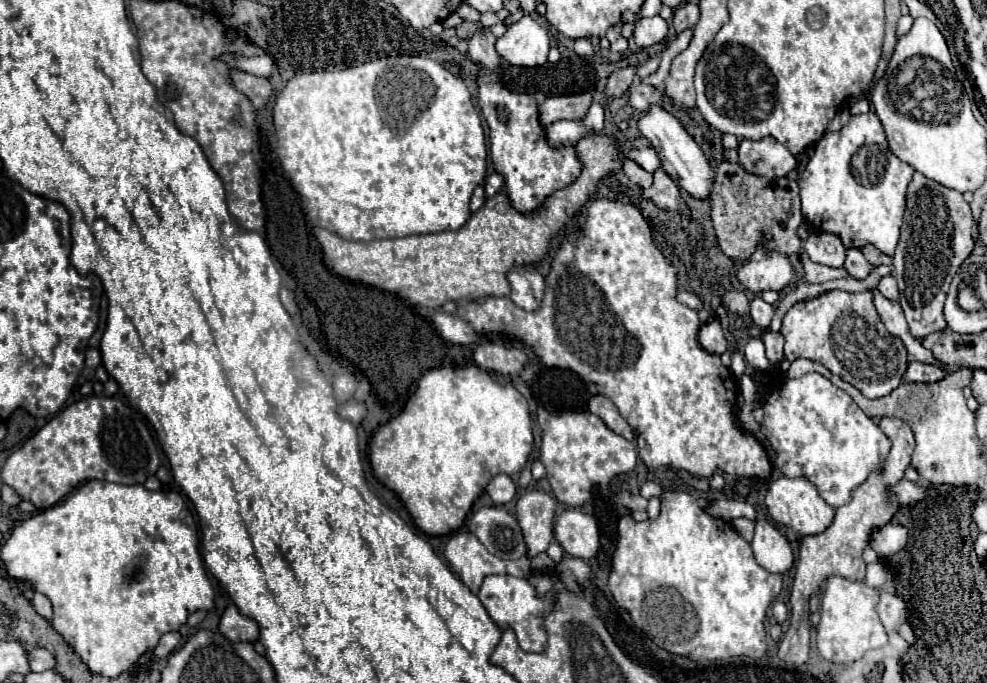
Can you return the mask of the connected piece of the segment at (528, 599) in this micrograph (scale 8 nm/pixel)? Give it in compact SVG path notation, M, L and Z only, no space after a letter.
M487 576L479 588L477 598L489 612L489 616L501 626L501 628L511 628L517 634L519 648L525 652L543 652L547 648L547 632L545 632L545 618L547 614L555 608L557 600L557 590L549 590L547 594L539 596L535 586L529 582L527 576L515 578L515 576Z

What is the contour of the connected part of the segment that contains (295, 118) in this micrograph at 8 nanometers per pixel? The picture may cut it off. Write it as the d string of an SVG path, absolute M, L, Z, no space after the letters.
M393 56L393 58L367 62L363 66L345 68L345 70L333 70L333 72L323 70L323 72L299 74L287 82L285 90L275 100L273 126L277 134L279 162L283 166L283 172L289 176L293 188L301 196L301 206L303 206L305 216L315 226L325 228L331 234L345 240L369 242L369 240L379 240L379 238L401 238L401 236L411 236L411 234L457 230L471 216L469 198L473 194L473 188L481 184L485 178L485 168L487 168L485 136L483 136L479 112L471 102L467 86L463 84L459 76L445 70L439 62L431 58L423 58L423 56Z

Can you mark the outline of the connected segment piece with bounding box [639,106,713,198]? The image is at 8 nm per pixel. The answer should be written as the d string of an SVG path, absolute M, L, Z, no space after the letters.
M653 106L641 120L639 120L639 130L643 132L643 136L651 142L651 146L657 150L659 158L661 158L661 166L663 170L679 182L679 186L683 190L687 190L691 196L695 198L709 198L709 190L711 190L711 178L713 178L713 170L709 168L707 156L705 152L693 142L693 138L685 132L685 128L681 126L681 122L665 108Z

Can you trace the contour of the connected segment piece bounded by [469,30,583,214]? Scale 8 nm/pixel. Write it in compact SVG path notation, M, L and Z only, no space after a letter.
M477 30L475 36L469 40L469 58L481 66L477 74L477 86L479 86L477 98L479 108L489 126L489 150L493 168L497 174L503 176L505 194L511 206L521 214L533 212L539 206L543 206L543 202L553 192L573 184L583 170L583 162L573 146L553 148L551 144L547 144L545 130L539 122L539 102L535 100L533 94L511 92L509 88L505 88L499 76L501 60L495 50L493 34Z

